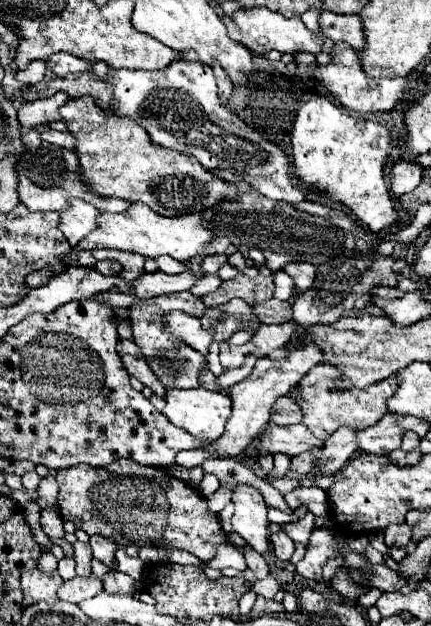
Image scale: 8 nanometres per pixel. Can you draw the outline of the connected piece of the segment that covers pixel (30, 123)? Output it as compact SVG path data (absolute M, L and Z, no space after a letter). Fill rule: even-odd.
M55 93L53 97L34 100L27 103L18 110L21 127L29 131L39 125L39 123L51 123L51 121L62 121L59 115L59 107L67 101L69 97L65 93Z

